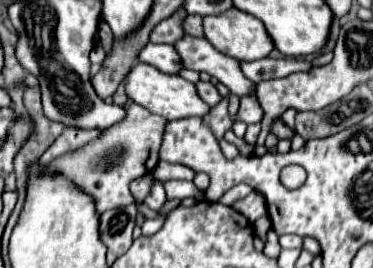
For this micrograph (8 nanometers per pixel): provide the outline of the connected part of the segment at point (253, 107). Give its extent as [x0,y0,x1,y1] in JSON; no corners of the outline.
[234,97,262,123]

